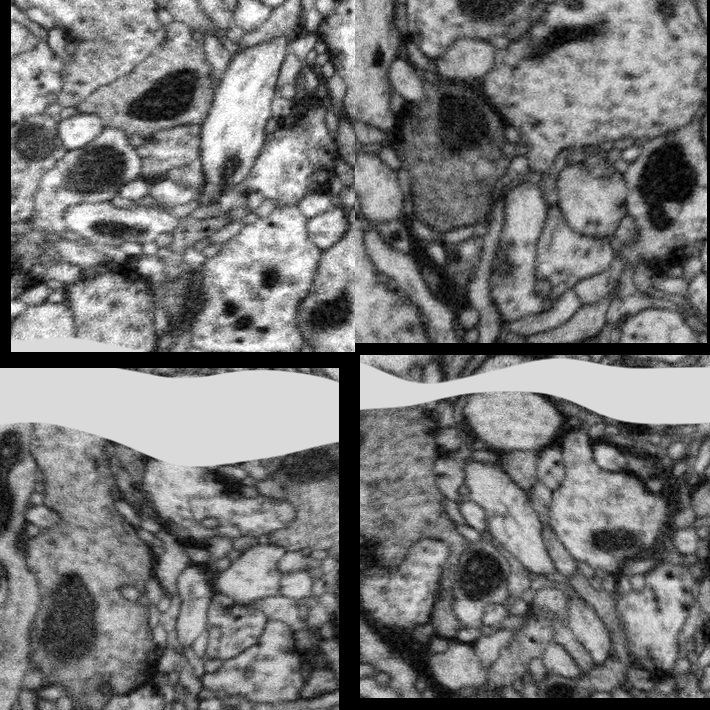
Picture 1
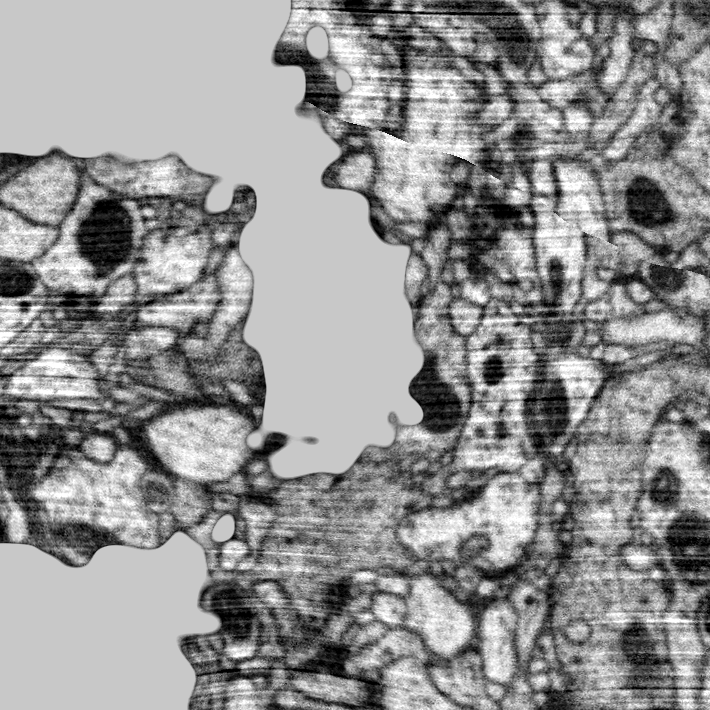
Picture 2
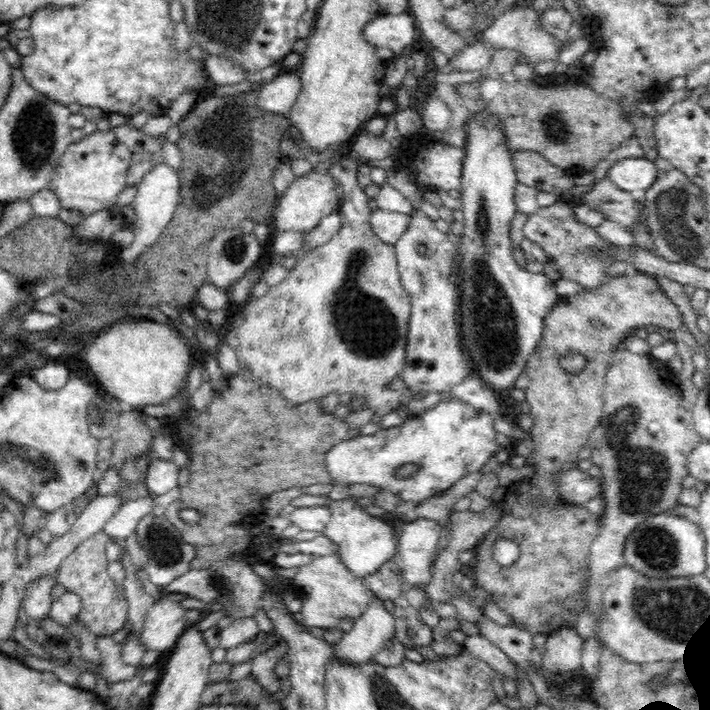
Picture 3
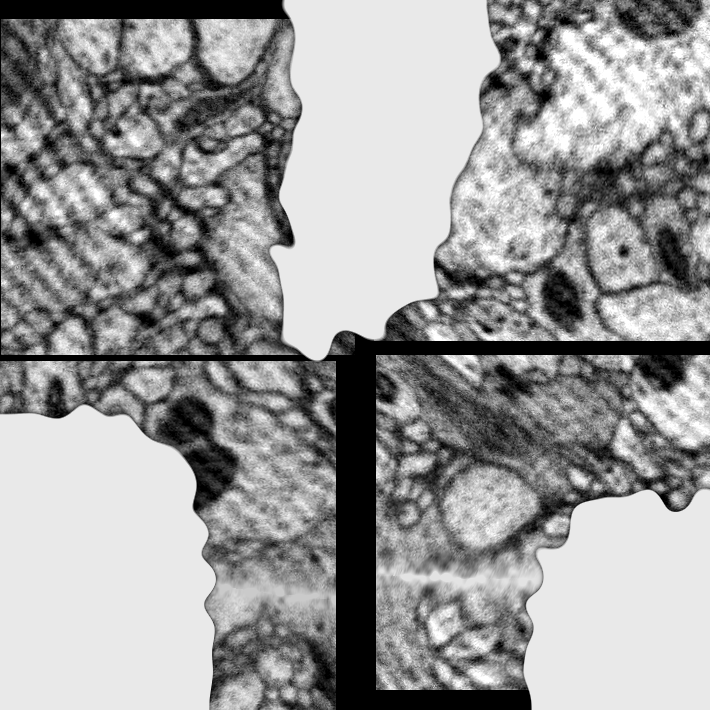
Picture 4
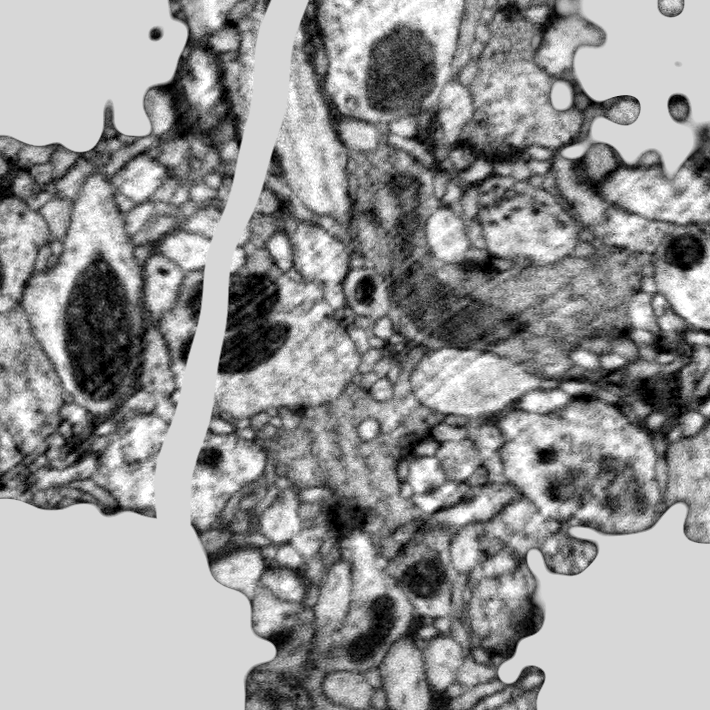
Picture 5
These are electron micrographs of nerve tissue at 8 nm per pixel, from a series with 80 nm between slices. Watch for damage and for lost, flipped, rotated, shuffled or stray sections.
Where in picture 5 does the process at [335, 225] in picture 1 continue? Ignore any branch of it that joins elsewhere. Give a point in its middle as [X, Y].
[191, 252]

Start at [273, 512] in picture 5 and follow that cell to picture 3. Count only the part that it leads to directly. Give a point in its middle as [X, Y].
[309, 519]

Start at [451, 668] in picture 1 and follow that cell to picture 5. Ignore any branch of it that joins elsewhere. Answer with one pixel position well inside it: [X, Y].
[444, 656]

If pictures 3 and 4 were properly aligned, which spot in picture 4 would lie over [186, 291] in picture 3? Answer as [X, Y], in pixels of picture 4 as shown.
[442, 425]

